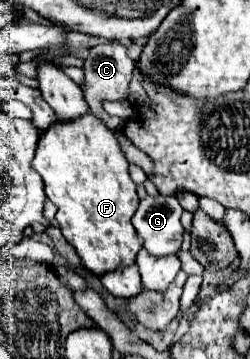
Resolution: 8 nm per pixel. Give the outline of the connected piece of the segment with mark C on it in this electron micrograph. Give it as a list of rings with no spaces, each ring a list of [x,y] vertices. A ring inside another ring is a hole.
[[[106,43],[106,45],[96,45],[90,49],[88,57],[84,59],[84,73],[86,73],[86,83],[82,87],[86,101],[90,105],[92,111],[109,129],[115,131],[119,129],[123,122],[117,117],[110,116],[102,109],[102,101],[104,99],[116,99],[116,101],[124,101],[128,97],[128,83],[134,75],[136,63],[128,57],[126,47],[122,43]]]

